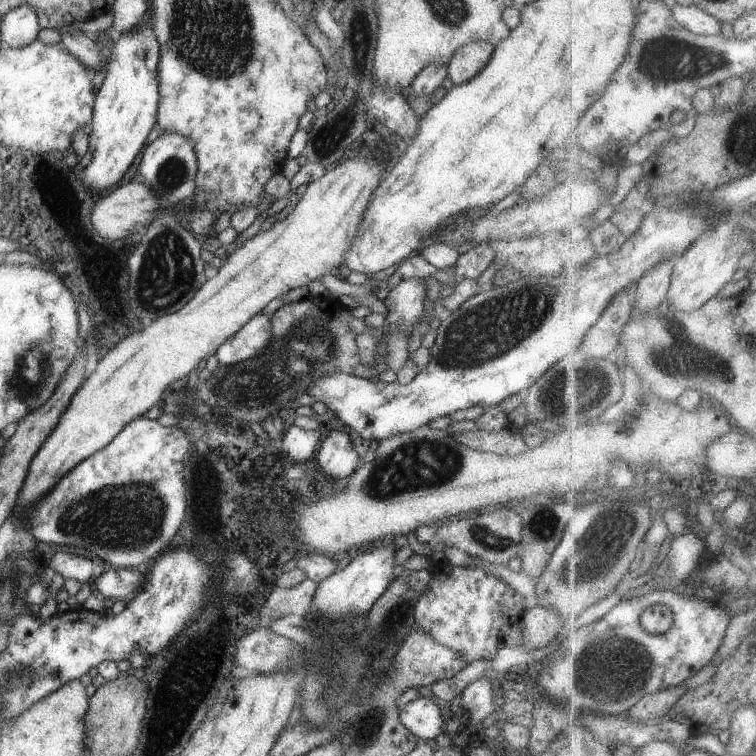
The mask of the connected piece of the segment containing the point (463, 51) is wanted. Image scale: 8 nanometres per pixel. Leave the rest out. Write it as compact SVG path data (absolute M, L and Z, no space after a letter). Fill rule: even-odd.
M484 41L469 42L456 49L447 64L447 76L455 85L472 80L492 58L495 46Z

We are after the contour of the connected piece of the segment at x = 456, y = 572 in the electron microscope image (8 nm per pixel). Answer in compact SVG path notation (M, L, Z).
M429 559L431 579L415 606L415 627L458 653L468 665L481 658L492 661L501 646L500 628L528 608L528 600L521 593L501 577L481 568L482 560L476 561L474 566L454 566L448 560Z

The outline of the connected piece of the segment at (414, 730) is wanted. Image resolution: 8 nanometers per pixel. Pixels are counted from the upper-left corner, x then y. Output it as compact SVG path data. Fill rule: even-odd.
M421 696L401 706L399 719L420 742L433 743L434 739L444 730L440 708L428 696Z

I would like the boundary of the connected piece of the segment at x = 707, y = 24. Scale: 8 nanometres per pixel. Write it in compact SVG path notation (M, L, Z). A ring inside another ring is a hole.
M676 4L673 10L680 24L688 30L692 30L693 33L704 36L720 36L724 32L723 22L696 4L689 6Z

